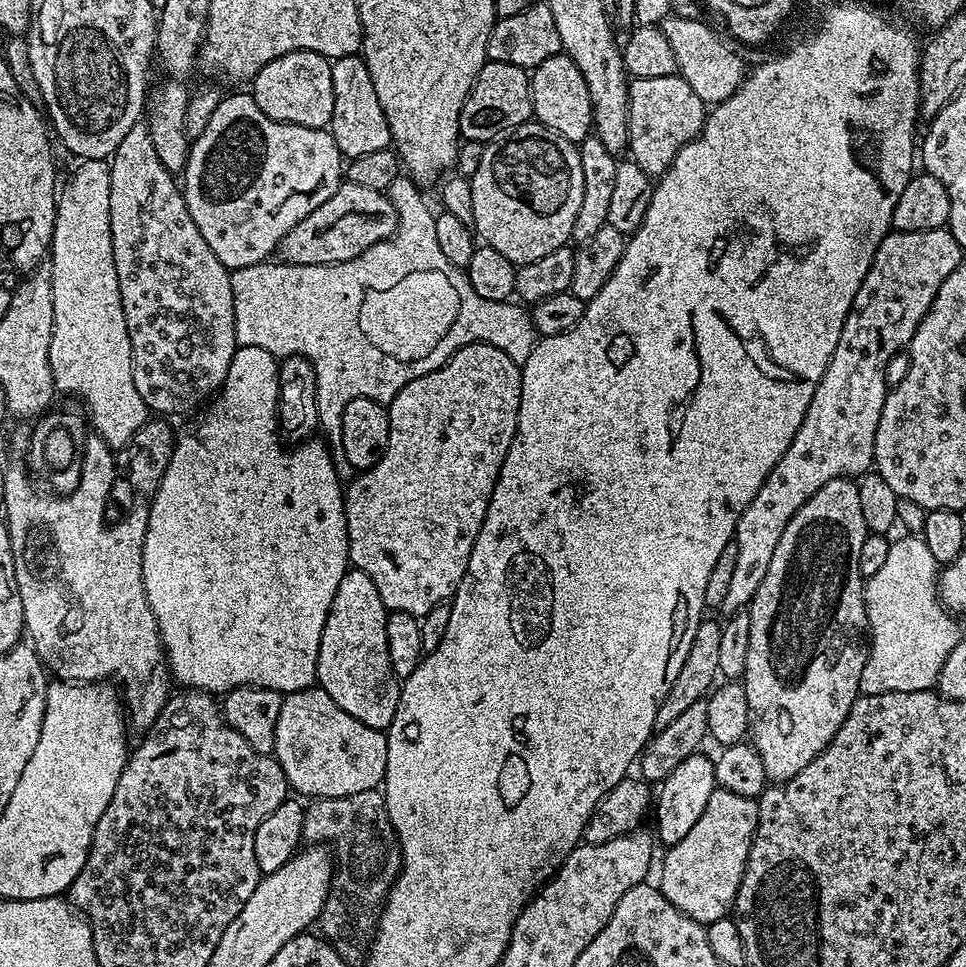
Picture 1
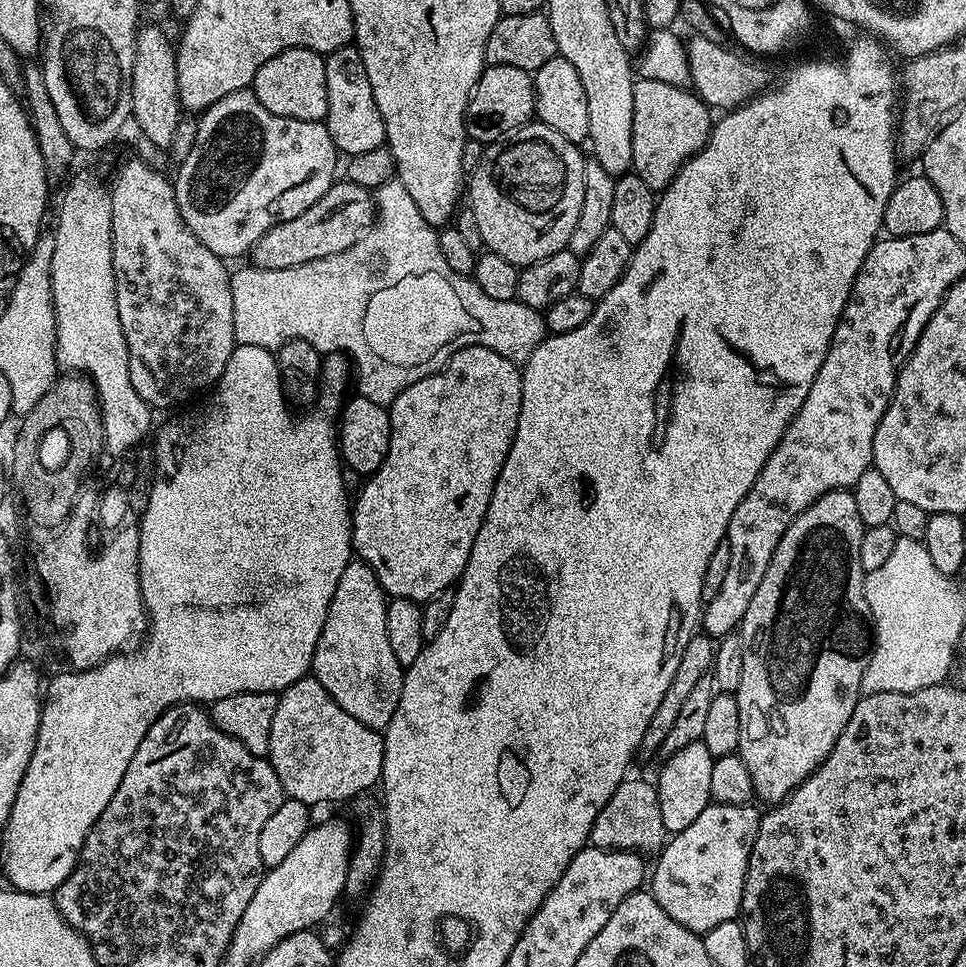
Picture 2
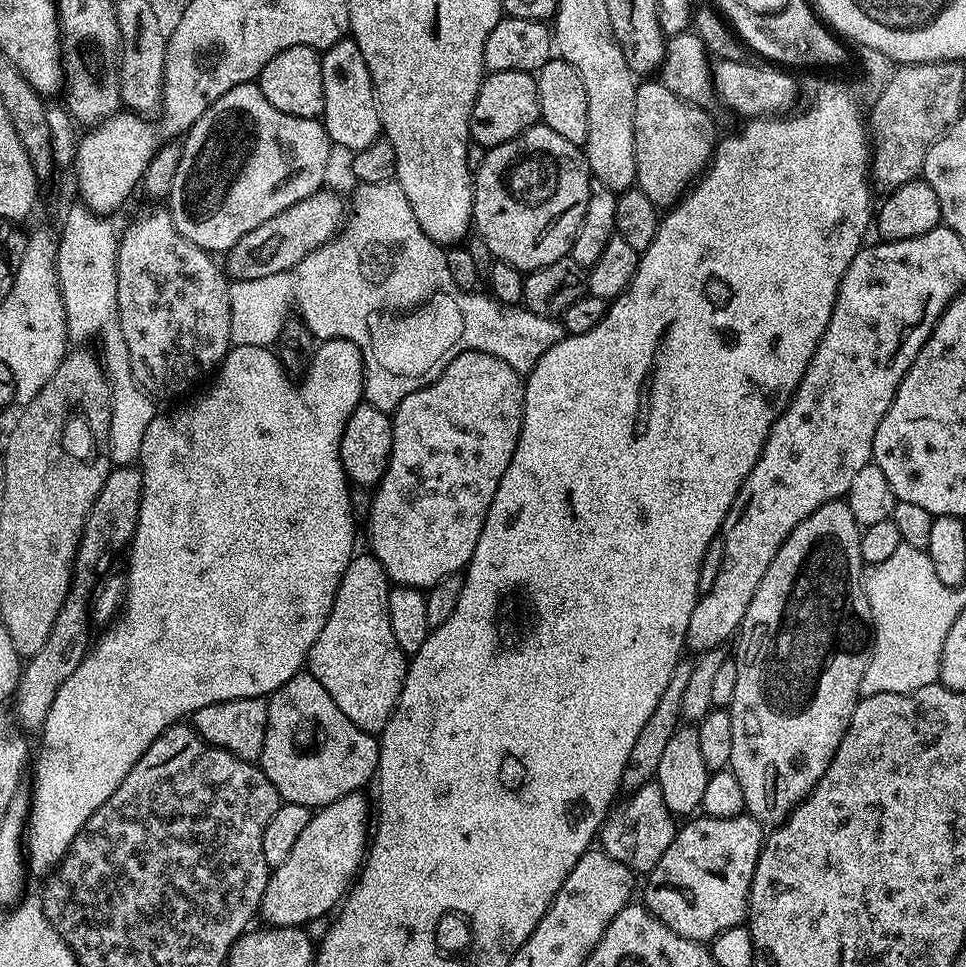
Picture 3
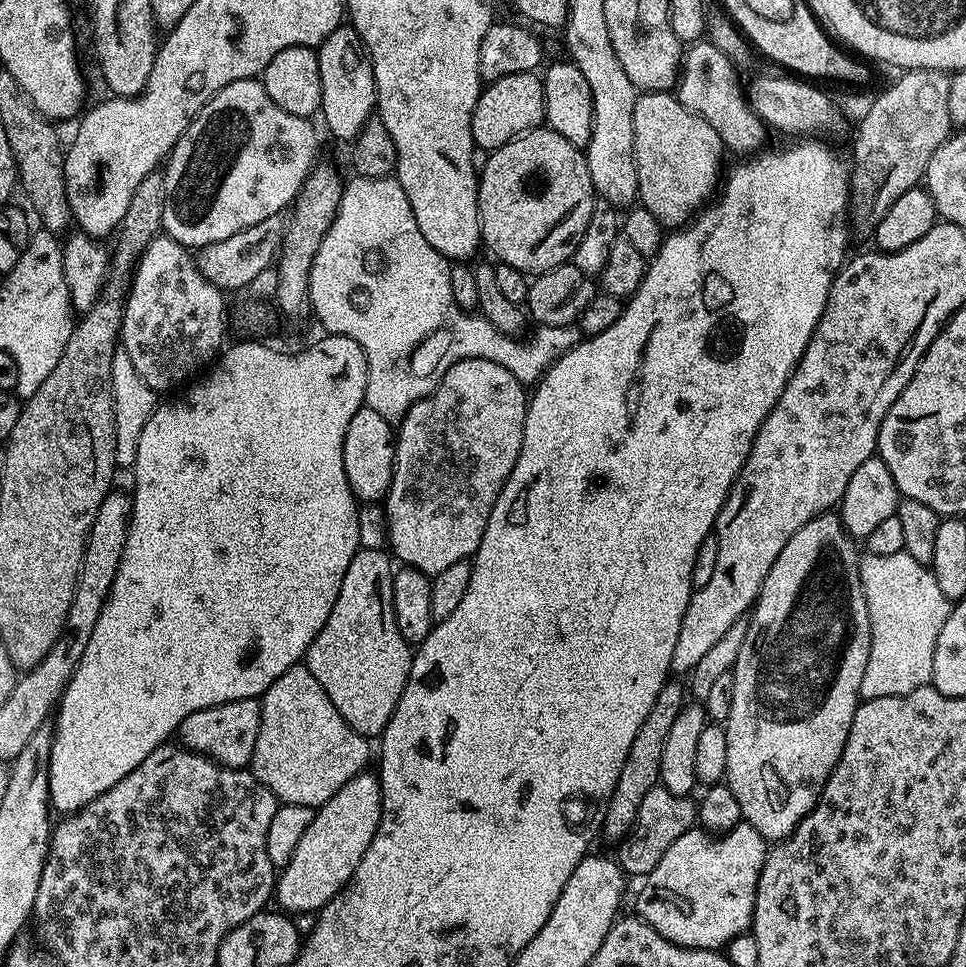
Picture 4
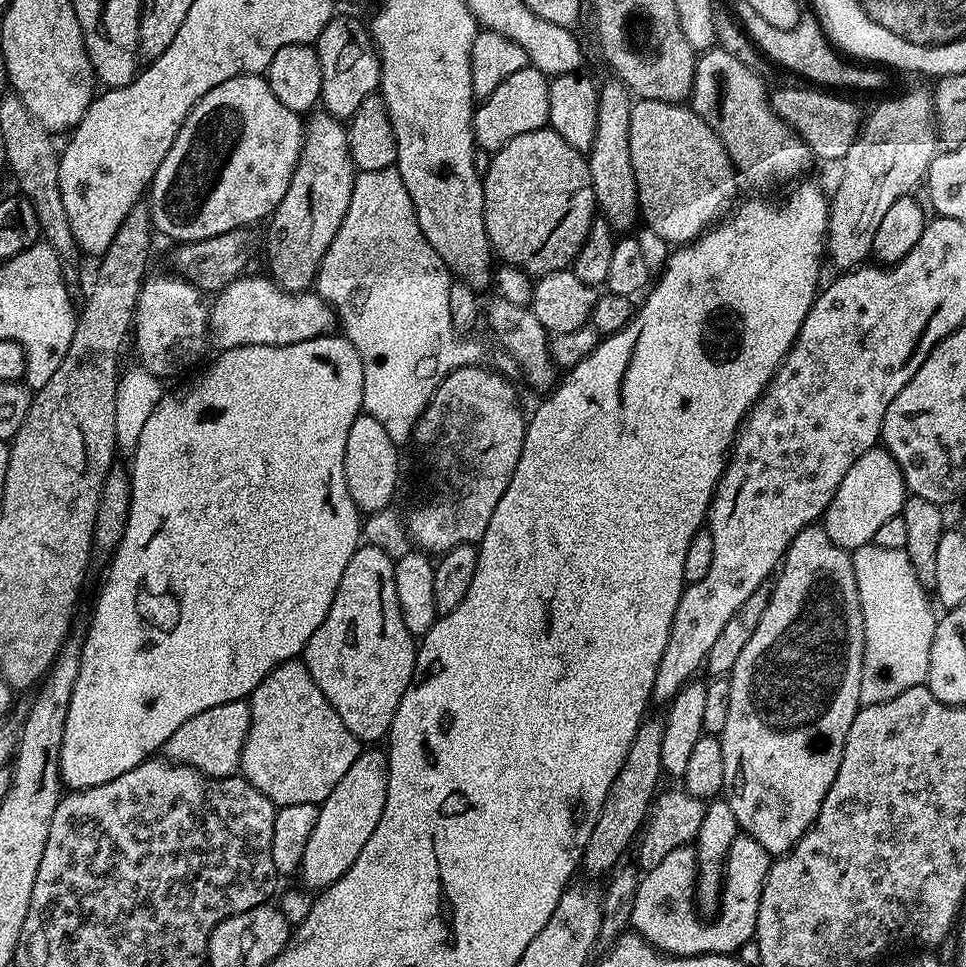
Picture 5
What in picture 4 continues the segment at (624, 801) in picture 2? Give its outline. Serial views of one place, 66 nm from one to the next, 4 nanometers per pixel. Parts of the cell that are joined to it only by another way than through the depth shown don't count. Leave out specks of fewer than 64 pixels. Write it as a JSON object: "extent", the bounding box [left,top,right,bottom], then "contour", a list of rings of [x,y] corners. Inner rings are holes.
{"extent":[618,786,698,878],"contour":[[[662,786],[654,787],[650,794],[642,798],[642,806],[638,806],[638,814],[627,836],[619,841],[620,856],[618,863],[629,877],[643,878],[658,866],[658,860],[666,850],[670,850],[670,842],[682,838],[694,827],[698,820],[698,804],[695,799],[670,794]]]}

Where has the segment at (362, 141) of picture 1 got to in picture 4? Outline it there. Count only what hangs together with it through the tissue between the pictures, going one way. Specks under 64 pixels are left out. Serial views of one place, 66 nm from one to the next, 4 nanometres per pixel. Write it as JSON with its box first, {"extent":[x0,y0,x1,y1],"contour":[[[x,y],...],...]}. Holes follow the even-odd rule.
{"extent":[318,26,376,141],"contour":[[[341,26],[320,43],[318,70],[322,78],[322,102],[319,115],[332,136],[340,140],[355,141],[356,135],[373,119],[376,108],[376,83],[372,63],[364,51],[360,35],[351,26]]]}

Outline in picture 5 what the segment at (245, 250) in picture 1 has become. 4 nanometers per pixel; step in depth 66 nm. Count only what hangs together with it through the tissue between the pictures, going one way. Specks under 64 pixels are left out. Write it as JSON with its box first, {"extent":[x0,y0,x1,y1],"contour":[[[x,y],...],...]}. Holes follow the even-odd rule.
{"extent":[150,75,305,242],"contour":[[[263,75],[235,76],[222,86],[214,86],[190,110],[186,122],[174,138],[174,146],[162,158],[162,166],[150,185],[152,227],[175,242],[205,240],[235,228],[248,228],[259,220],[267,221],[282,202],[294,177],[305,138],[301,113],[286,110]]]}

